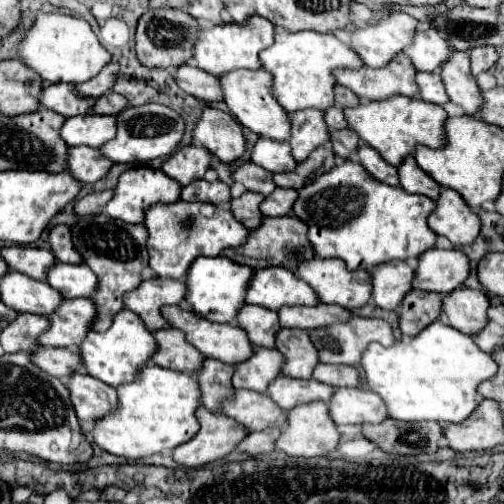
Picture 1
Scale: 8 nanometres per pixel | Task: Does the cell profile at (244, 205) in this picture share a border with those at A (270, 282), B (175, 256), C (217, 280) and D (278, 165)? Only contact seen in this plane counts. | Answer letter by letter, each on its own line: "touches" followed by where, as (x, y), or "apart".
A: apart
B: touches (236, 219)
C: apart
D: apart

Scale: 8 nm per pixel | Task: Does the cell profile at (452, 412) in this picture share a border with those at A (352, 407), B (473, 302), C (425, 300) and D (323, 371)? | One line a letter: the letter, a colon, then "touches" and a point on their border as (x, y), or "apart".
A: touches (379, 396)
B: touches (454, 327)
C: touches (422, 330)
D: touches (360, 376)

